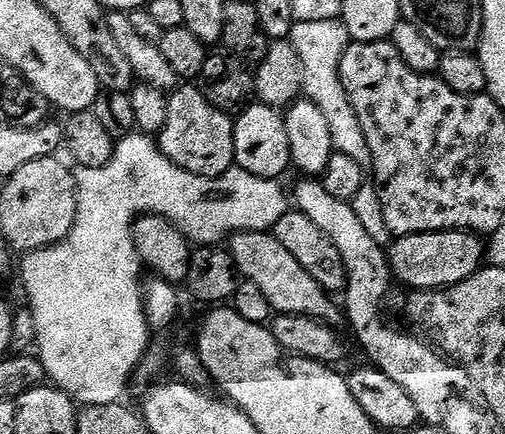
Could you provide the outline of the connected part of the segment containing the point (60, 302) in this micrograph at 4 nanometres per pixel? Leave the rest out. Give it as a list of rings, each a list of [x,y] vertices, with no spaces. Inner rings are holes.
[[[132,133],[118,140],[115,144],[115,152],[109,161],[109,165],[101,165],[101,169],[89,169],[88,167],[79,167],[74,172],[75,192],[77,193],[77,217],[73,229],[67,239],[62,239],[60,243],[53,244],[52,247],[46,247],[40,251],[29,251],[22,256],[23,259],[23,287],[27,290],[26,301],[33,313],[33,319],[36,322],[36,341],[37,358],[45,365],[48,380],[54,386],[60,387],[64,393],[74,399],[76,404],[83,407],[96,407],[97,405],[109,405],[118,403],[127,391],[127,382],[131,375],[136,374],[137,368],[143,361],[143,356],[148,354],[147,335],[149,328],[147,318],[143,312],[143,288],[141,286],[141,264],[139,254],[135,252],[135,243],[131,239],[131,226],[141,215],[160,215],[171,222],[179,232],[192,244],[195,245],[219,245],[228,237],[235,234],[236,231],[265,231],[270,232],[281,221],[281,217],[289,209],[289,195],[283,192],[282,182],[265,177],[253,177],[253,173],[242,171],[240,167],[234,166],[230,171],[226,171],[221,177],[197,177],[169,161],[165,153],[161,153],[158,142],[150,135],[142,133]]]

